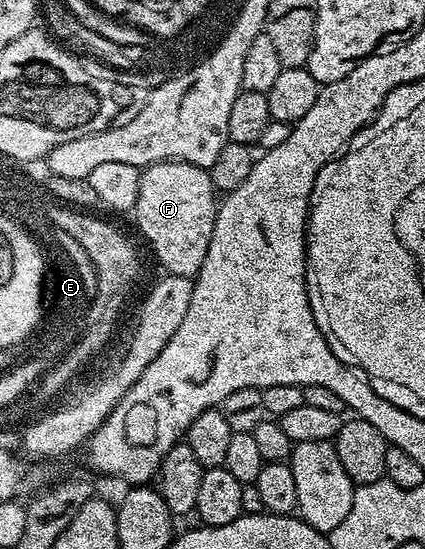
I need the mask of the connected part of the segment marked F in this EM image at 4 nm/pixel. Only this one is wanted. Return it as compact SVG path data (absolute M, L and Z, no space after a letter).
M157 162L141 171L138 202L132 211L166 274L193 279L208 256L219 203L209 169L187 162Z

